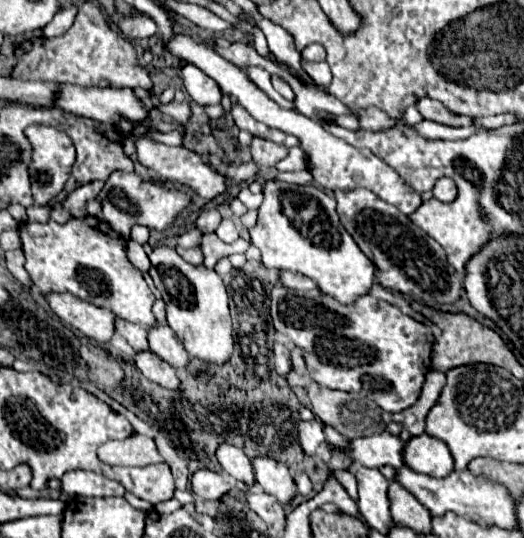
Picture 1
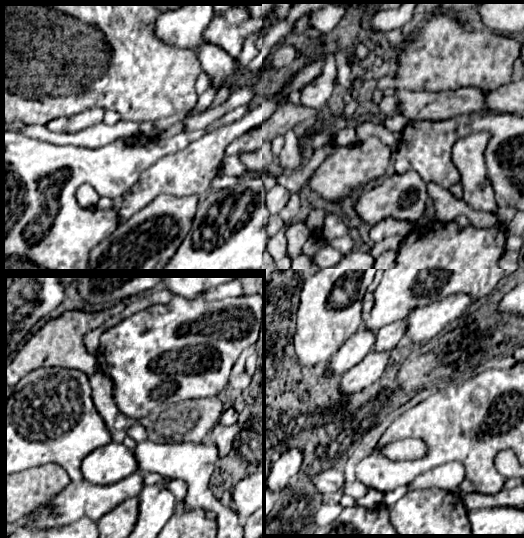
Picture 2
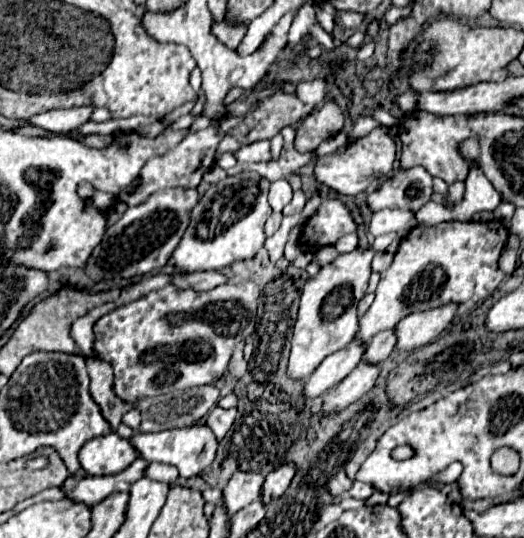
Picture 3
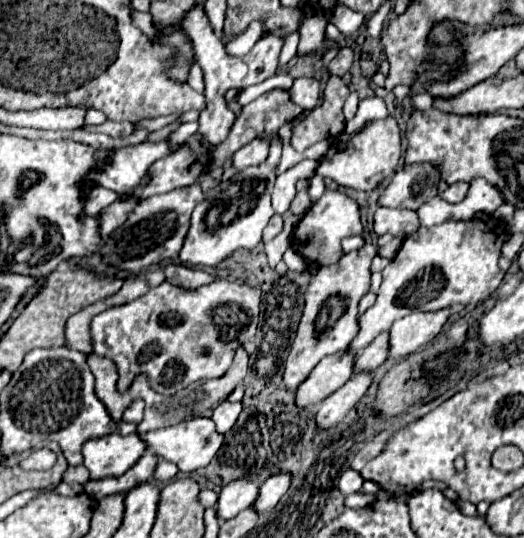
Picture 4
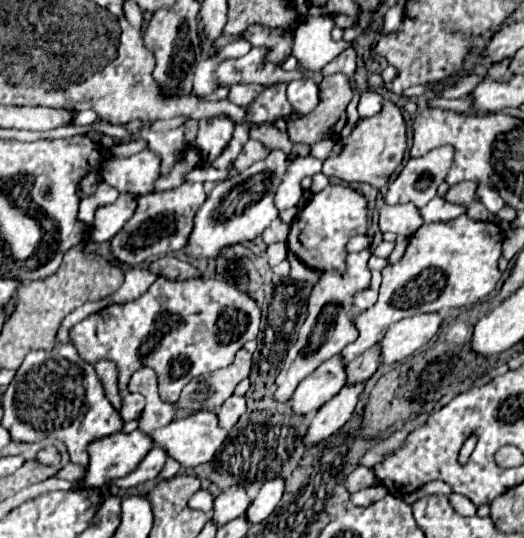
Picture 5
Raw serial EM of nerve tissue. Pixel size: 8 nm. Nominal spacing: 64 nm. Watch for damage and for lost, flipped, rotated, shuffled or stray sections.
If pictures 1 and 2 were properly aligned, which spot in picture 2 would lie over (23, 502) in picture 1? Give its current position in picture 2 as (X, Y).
(503, 498)

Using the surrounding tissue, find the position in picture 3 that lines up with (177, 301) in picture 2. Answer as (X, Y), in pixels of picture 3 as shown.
(170, 292)

